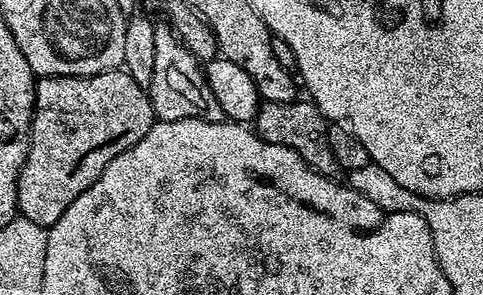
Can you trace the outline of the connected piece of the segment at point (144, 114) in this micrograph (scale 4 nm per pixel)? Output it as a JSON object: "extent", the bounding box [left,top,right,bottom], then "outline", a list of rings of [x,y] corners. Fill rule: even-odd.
{"extent":[19,70,156,229],"outline":[[[112,70],[101,74],[93,74],[92,76],[42,77],[35,86],[35,112],[31,115],[29,150],[27,151],[23,168],[19,171],[19,212],[21,216],[45,229],[56,224],[61,218],[61,214],[65,214],[65,210],[69,210],[69,202],[73,202],[73,198],[85,194],[85,190],[89,190],[89,186],[93,186],[93,182],[97,182],[97,178],[101,178],[105,166],[109,166],[109,162],[113,162],[113,158],[117,158],[117,154],[121,154],[125,150],[132,148],[137,142],[141,142],[141,138],[145,138],[145,134],[149,134],[149,130],[156,123],[155,111],[151,105],[148,89],[143,88],[137,82],[133,82],[133,78],[125,70]]]}

